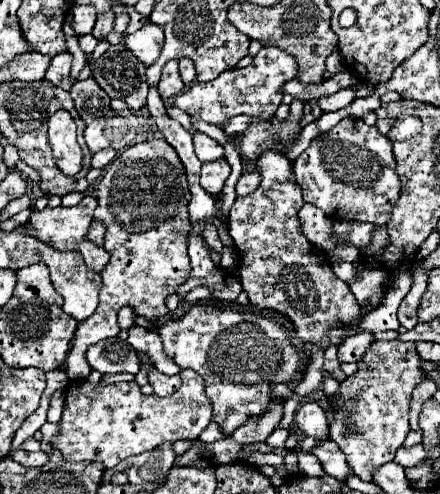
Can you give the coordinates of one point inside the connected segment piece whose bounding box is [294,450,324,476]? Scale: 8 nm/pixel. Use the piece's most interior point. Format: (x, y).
(307, 463)

